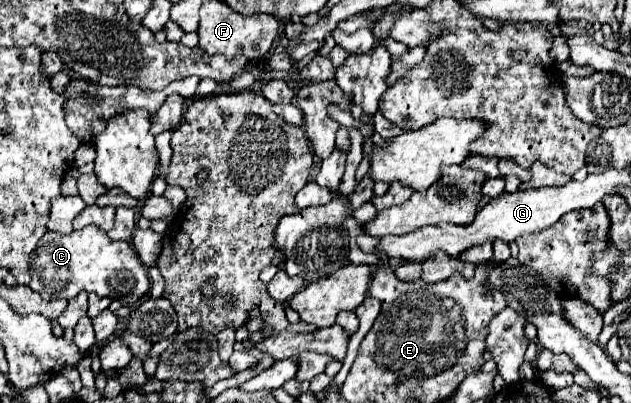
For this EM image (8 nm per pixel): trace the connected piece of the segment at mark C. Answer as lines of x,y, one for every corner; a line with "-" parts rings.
88,225
80,231
72,231
70,235
46,231
30,255
30,275
30,287
46,301
72,299
80,289
84,289
102,297
120,299
122,305
134,305
148,295
150,289
148,267
142,265
130,243
110,241
106,231
98,229
98,225

